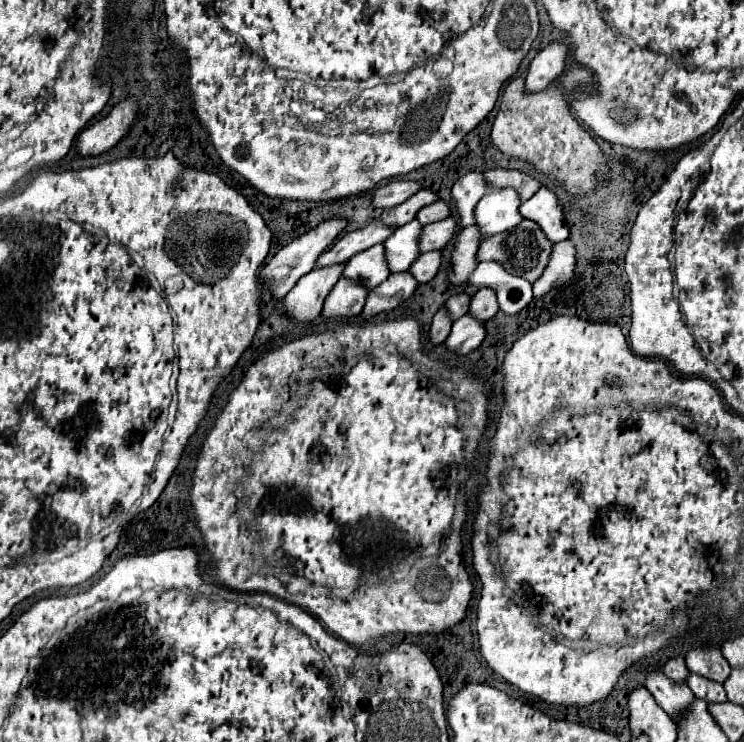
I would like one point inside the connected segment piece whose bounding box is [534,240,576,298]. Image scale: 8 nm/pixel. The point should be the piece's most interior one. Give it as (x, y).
(561, 267)

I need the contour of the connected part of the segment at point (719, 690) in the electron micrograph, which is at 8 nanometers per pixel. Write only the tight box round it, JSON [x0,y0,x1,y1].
[686,672,726,702]

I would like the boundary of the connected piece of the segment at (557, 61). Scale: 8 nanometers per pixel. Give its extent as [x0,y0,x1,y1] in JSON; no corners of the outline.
[524,44,568,94]

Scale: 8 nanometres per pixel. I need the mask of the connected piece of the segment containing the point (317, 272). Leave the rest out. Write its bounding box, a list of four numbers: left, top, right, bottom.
[284,264,346,322]

